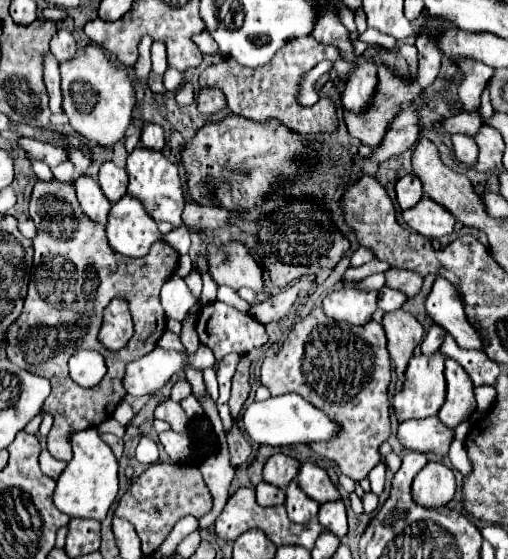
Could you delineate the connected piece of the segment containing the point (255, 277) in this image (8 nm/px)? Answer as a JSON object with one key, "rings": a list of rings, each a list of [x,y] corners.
{"rings":[[[231,240],[225,246],[207,246],[209,252],[209,272],[217,284],[239,288],[251,288],[255,292],[263,290],[263,268],[257,258],[249,252],[249,248]]]}

